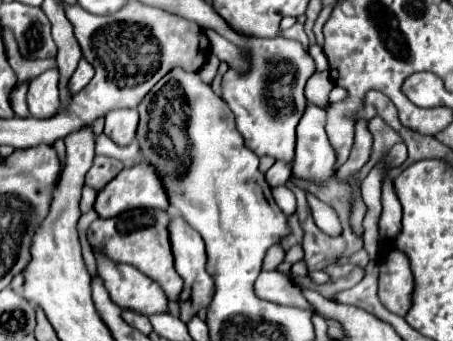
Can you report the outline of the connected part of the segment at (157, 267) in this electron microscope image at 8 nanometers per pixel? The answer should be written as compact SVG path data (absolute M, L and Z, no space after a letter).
M133 209L125 211L113 219L95 219L87 229L87 241L93 249L101 251L107 259L115 263L127 263L137 267L141 273L157 281L167 297L179 303L179 295L183 291L183 279L173 267L173 255L167 235L169 215L157 209Z

